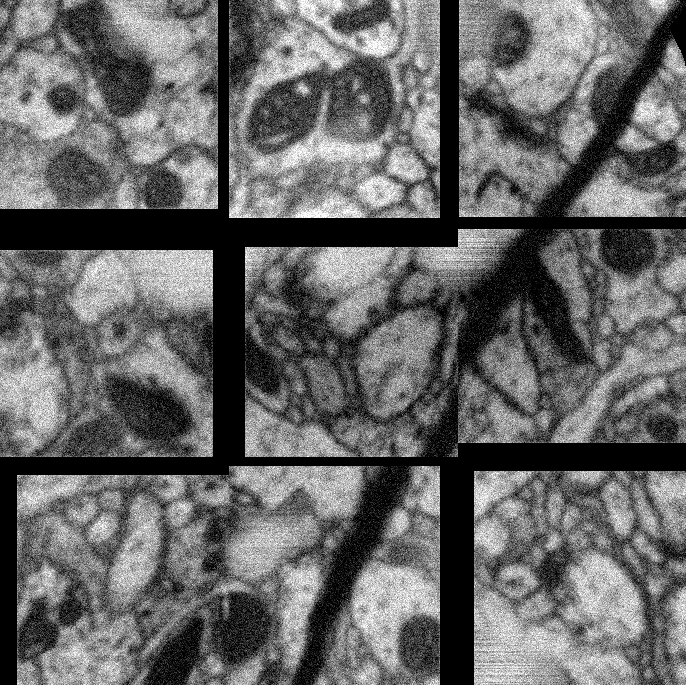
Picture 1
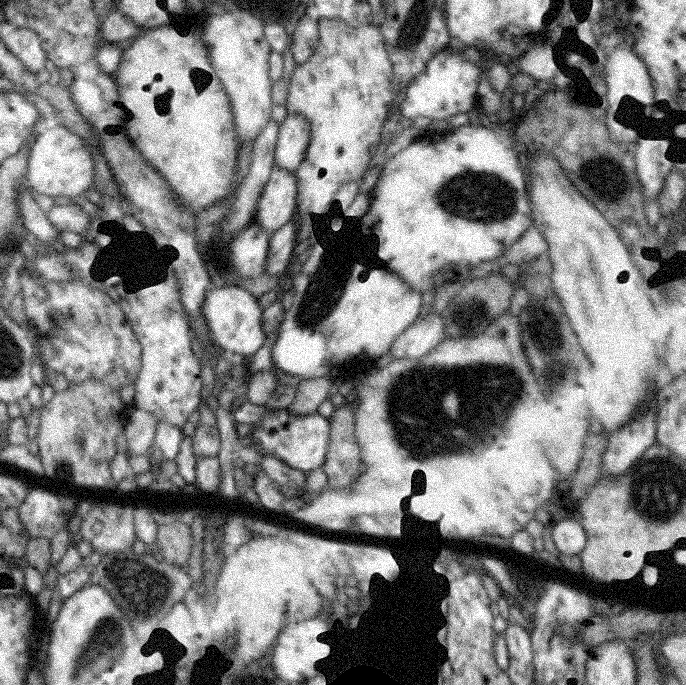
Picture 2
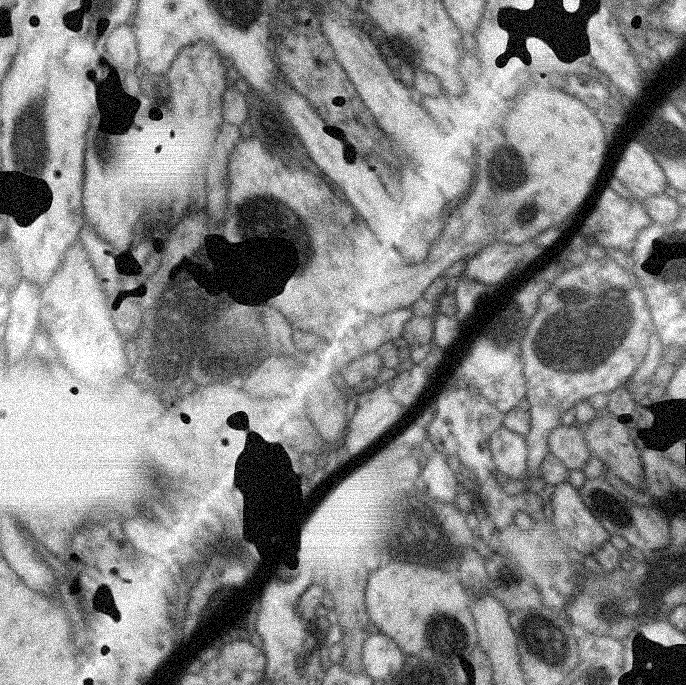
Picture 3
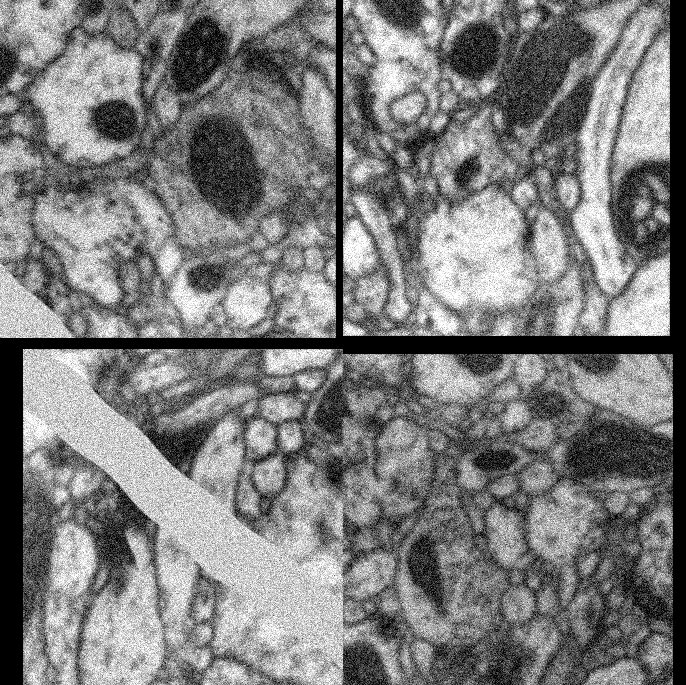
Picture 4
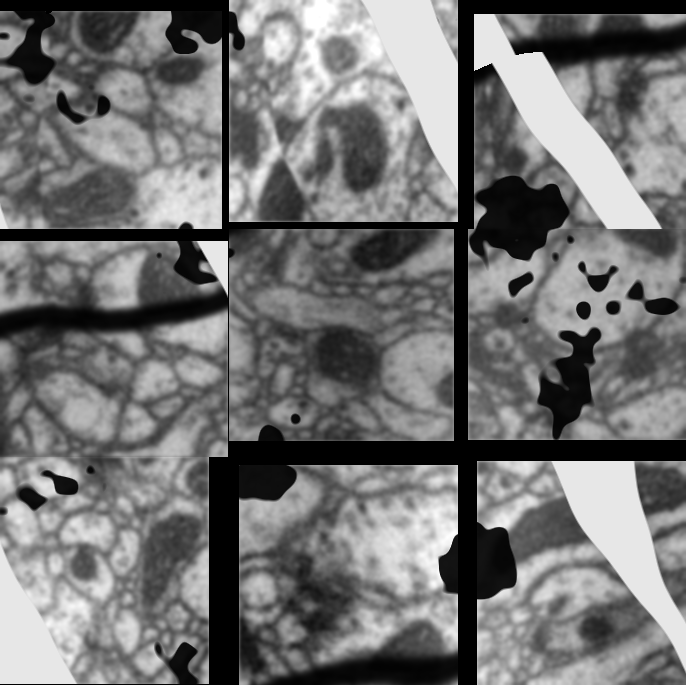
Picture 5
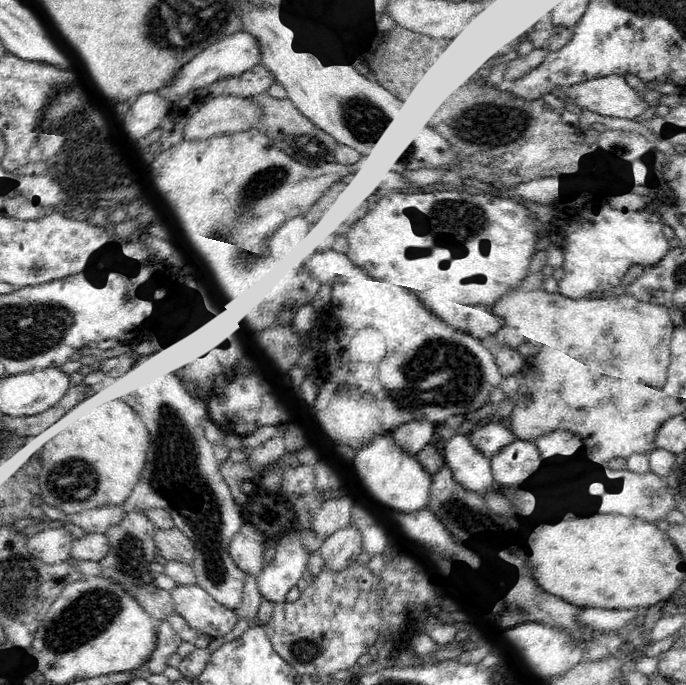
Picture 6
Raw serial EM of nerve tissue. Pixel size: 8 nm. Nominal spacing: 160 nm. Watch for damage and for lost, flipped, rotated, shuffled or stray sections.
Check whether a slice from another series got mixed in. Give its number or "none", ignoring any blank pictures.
none

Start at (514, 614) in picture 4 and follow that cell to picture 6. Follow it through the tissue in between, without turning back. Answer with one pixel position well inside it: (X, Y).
(338, 551)

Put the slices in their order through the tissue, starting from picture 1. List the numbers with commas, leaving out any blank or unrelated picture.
1, 4, 6, 2, 5, 3

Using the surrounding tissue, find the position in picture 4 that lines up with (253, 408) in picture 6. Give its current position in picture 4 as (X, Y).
(654, 528)

